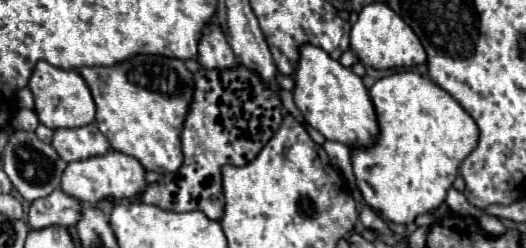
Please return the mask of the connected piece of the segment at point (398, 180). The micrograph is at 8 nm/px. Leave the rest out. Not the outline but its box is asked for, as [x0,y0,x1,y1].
[350,71,478,223]

